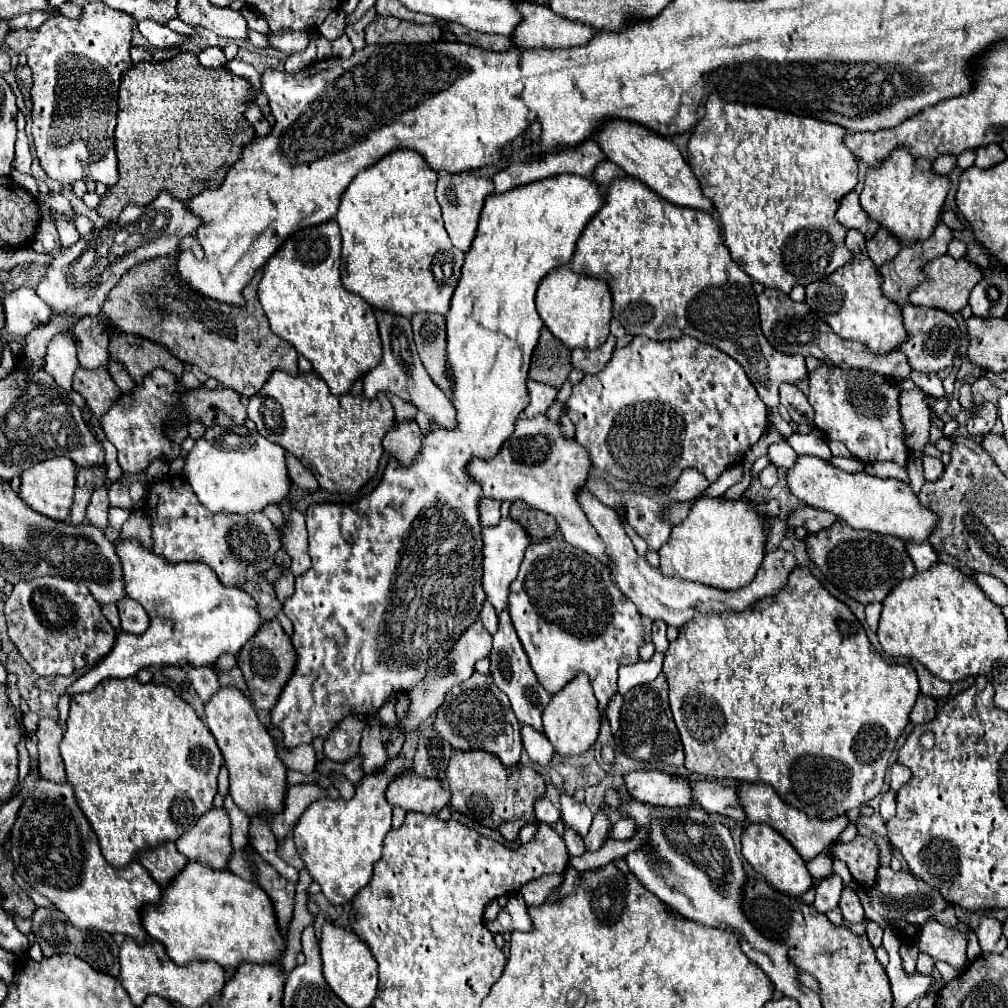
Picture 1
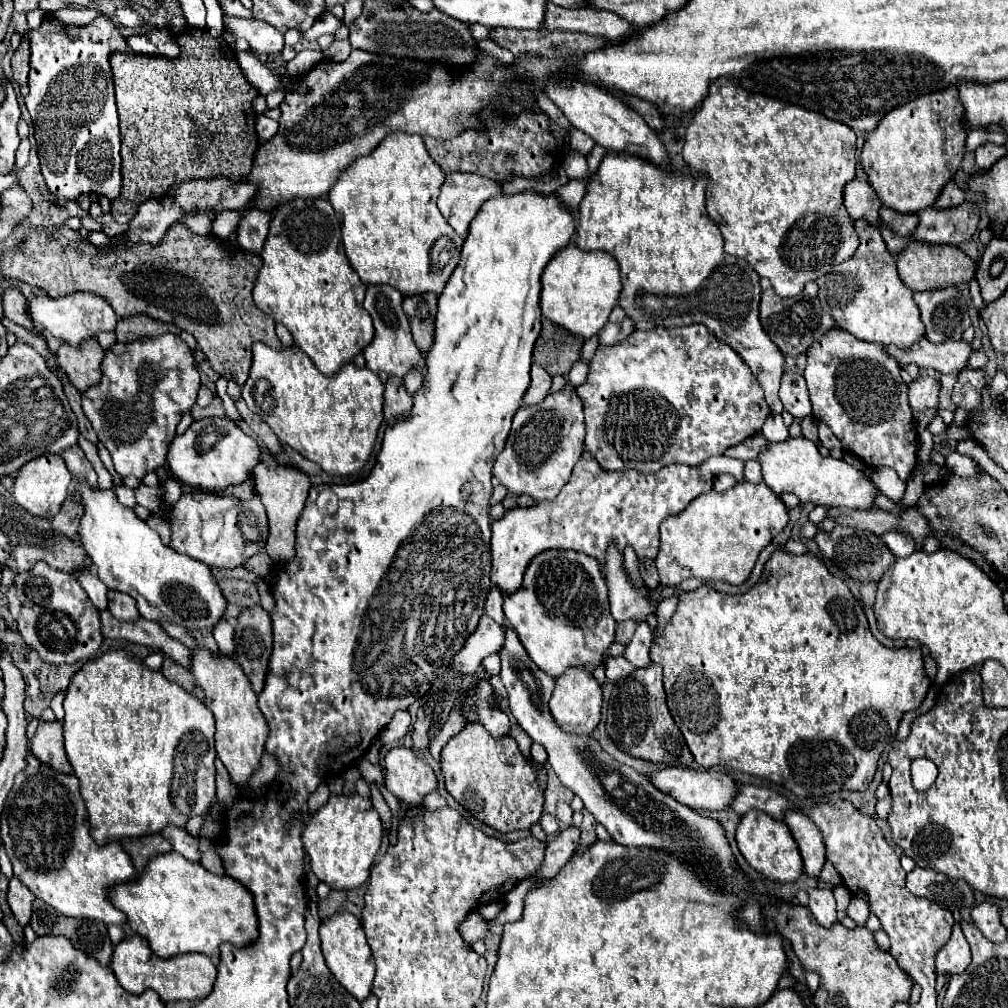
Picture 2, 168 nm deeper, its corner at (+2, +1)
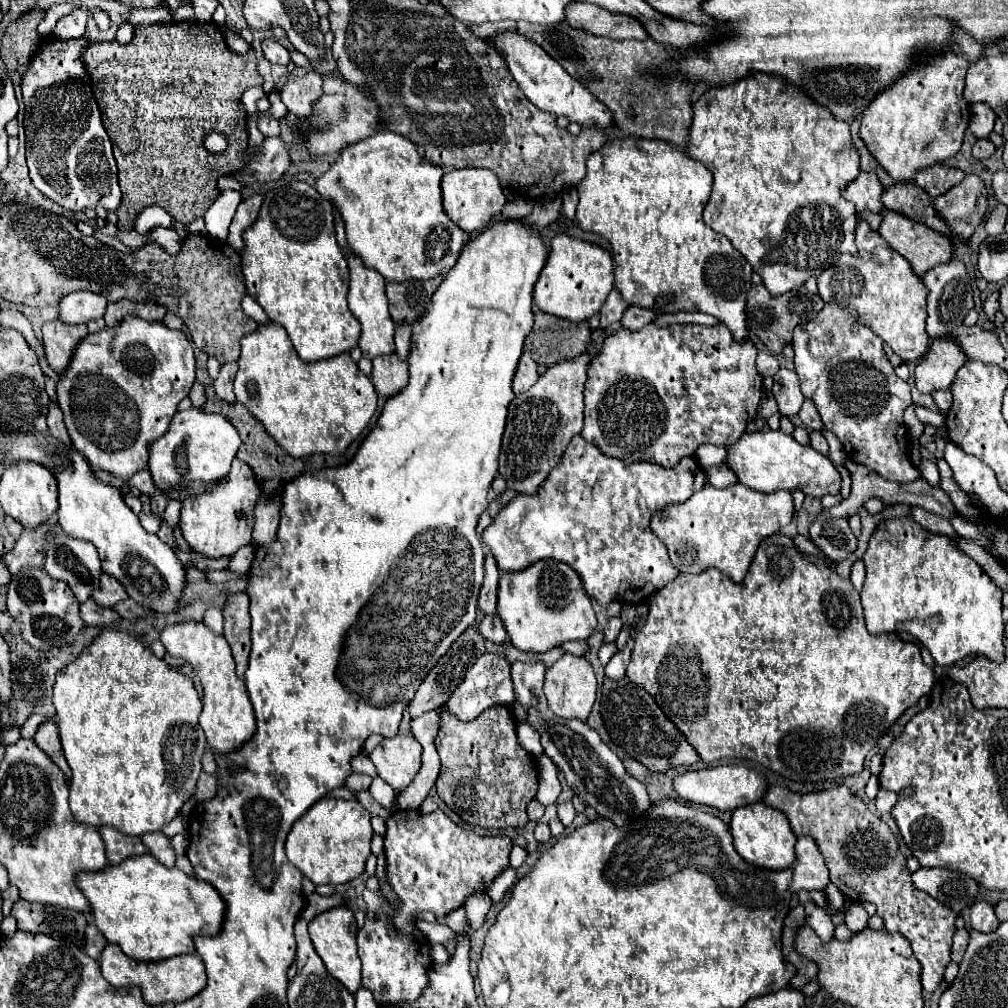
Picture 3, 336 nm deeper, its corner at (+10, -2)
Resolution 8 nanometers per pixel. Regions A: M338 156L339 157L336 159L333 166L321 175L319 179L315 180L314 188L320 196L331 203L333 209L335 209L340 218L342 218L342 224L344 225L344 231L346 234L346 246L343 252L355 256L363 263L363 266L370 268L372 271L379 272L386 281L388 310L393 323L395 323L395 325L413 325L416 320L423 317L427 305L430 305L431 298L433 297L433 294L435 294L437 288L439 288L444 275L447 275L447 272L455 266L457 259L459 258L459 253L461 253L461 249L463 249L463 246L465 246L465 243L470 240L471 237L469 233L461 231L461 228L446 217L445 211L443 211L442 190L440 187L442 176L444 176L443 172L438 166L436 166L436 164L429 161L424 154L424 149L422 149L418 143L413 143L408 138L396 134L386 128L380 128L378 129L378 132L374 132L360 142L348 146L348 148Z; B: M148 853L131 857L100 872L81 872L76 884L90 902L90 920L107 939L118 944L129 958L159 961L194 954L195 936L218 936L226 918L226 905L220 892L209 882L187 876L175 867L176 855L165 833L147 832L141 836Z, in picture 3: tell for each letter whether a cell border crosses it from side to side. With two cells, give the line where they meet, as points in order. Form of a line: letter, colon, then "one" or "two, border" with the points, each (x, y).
A: two, border (443, 275), (437, 275), (424, 282), (412, 280), (386, 283)
B: two, border (147, 853), (150, 853), (167, 867), (174, 866)

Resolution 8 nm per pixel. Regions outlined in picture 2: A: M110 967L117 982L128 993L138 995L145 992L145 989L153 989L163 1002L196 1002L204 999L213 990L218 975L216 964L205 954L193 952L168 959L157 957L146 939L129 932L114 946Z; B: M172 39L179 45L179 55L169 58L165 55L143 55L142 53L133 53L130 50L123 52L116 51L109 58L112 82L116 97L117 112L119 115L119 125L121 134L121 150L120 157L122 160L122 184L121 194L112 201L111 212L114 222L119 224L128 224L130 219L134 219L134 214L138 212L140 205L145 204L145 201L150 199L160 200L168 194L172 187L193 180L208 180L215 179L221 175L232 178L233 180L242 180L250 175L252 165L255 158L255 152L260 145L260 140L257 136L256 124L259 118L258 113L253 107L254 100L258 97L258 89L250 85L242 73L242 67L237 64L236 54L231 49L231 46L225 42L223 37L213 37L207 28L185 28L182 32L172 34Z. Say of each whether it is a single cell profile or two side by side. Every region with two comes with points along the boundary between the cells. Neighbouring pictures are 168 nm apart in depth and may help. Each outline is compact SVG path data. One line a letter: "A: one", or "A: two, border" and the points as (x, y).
A: one
B: one

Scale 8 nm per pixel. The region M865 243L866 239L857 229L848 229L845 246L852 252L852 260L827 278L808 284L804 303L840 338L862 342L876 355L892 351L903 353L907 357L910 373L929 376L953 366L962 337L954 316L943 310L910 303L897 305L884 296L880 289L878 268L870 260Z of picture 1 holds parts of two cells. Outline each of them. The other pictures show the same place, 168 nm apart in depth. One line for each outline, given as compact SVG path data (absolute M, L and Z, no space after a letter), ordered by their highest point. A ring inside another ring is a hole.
M848 229L845 246L852 252L852 260L827 278L808 284L804 303L840 338L862 342L872 354L883 355L899 347L907 333L900 305L884 296L880 289L881 277L867 254L865 243L866 239L857 229Z
M910 303L900 305L900 312L907 338L899 344L899 347L894 348L894 351L901 352L907 357L910 373L919 372L929 376L939 374L948 366L953 366L962 337L954 316L943 310L914 306Z

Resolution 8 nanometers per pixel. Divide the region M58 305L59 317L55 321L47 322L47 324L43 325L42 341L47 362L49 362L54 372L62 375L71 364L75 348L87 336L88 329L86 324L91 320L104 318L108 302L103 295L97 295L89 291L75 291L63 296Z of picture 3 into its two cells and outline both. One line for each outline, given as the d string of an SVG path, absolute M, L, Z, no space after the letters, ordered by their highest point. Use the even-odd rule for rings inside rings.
M75 291L63 296L58 305L58 320L61 323L79 325L104 318L108 302L103 295L89 291Z
M56 319L45 323L42 329L42 341L47 362L49 362L54 372L62 375L71 364L75 348L87 336L87 325L63 324Z

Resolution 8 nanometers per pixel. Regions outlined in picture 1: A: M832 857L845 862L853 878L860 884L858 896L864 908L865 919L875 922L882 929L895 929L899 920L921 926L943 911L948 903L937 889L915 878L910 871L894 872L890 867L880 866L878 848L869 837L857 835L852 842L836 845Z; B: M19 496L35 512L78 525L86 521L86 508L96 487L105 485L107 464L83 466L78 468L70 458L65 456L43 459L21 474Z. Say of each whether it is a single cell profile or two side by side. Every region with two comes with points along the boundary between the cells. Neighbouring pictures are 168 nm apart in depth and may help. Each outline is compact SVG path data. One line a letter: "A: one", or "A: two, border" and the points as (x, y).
A: two, border (880, 867), (876, 870), (874, 884), (868, 887), (860, 887)
B: two, border (79, 468), (76, 474), (73, 500), (71, 502), (70, 521)

